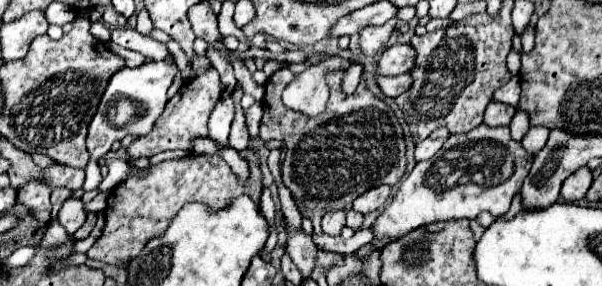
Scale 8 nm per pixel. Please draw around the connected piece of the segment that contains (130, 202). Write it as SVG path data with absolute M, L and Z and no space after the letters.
M250 148L240 152L252 170L252 178L246 186L240 186L230 166L222 160L222 156L186 156L178 160L164 160L160 164L154 164L148 168L148 172L142 176L140 168L130 166L130 176L122 180L108 196L108 208L106 208L106 226L102 230L102 236L96 240L96 244L86 252L88 258L102 260L106 264L120 264L122 260L134 260L148 240L162 236L166 228L170 226L170 218L186 204L186 202L202 202L210 204L210 208L222 208L226 202L234 200L240 194L248 194L256 202L260 200L262 192L262 176L258 168L258 158Z

